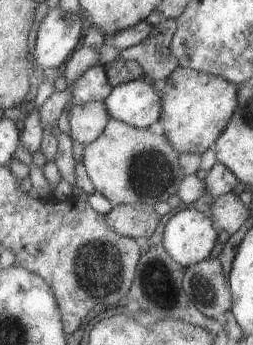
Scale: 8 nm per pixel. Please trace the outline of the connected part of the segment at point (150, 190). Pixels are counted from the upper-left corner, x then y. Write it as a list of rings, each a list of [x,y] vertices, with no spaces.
[[[114,118],[106,122],[102,133],[99,133],[92,143],[84,145],[81,163],[93,189],[99,191],[114,207],[118,204],[152,206],[158,201],[166,201],[168,197],[177,193],[178,186],[185,176],[178,164],[177,151],[164,134],[158,135],[146,127],[137,128]]]

